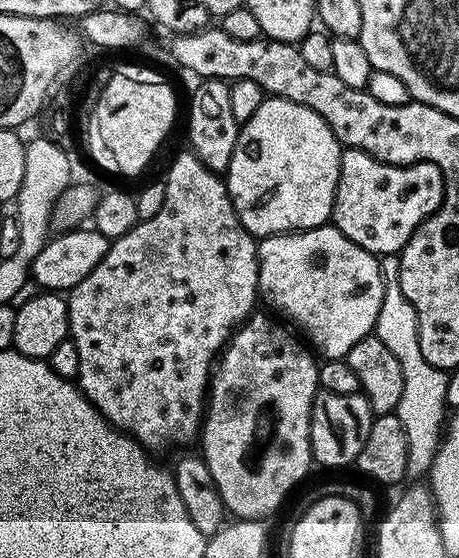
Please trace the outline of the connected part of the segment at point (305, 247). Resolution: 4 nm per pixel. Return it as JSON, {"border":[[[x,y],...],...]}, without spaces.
{"border":[[[334,226],[304,228],[298,232],[265,236],[258,241],[257,247],[259,291],[262,299],[267,299],[276,308],[276,313],[284,312],[288,316],[286,319],[296,329],[303,328],[302,335],[312,345],[315,343],[319,347],[320,357],[329,360],[344,359],[357,342],[372,335],[383,301],[383,269],[372,252],[366,252],[364,248],[357,246],[357,242],[345,238],[345,234],[341,234],[341,230]]]}

